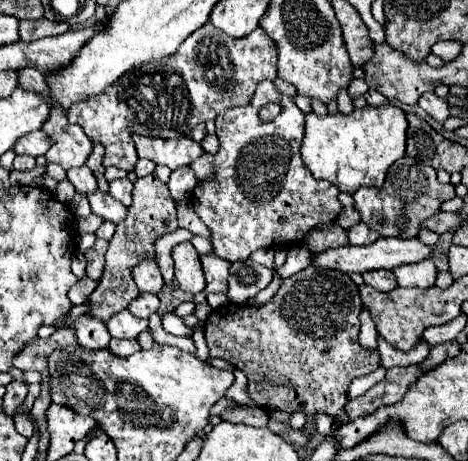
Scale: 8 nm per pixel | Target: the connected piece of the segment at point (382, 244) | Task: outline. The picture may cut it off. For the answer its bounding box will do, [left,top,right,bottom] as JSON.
[314,238,434,274]

